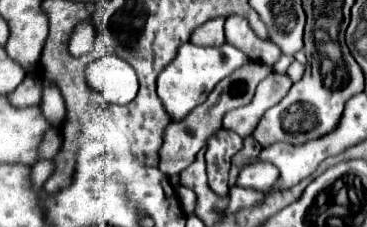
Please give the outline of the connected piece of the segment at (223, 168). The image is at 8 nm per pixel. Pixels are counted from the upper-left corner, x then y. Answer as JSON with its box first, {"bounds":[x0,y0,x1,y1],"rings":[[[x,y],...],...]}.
{"bounds":[206,126,242,194],"rings":[[[220,126],[206,142],[206,174],[208,184],[216,194],[228,194],[230,158],[242,148],[242,138],[232,130]]]}

